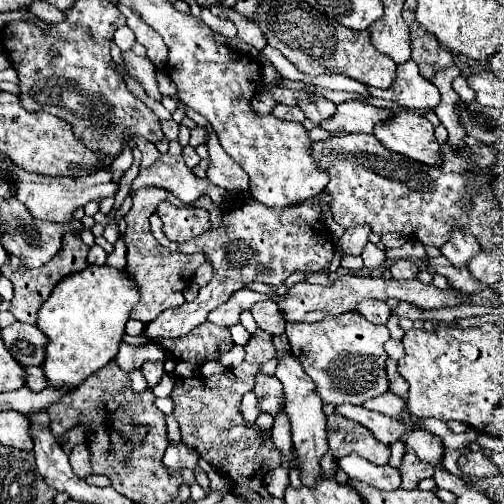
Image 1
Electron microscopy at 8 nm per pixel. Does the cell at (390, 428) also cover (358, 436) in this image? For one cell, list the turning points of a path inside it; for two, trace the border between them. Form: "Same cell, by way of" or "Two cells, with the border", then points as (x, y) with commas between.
Two cells, with the border (335, 412), (346, 419), (351, 419), (353, 422), (367, 427), (373, 433), (373, 436), (376, 436), (378, 441), (390, 446)

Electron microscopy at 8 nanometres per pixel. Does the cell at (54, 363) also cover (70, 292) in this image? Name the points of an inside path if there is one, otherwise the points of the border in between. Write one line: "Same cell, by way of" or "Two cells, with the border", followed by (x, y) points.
Same cell, by way of (66, 368)

